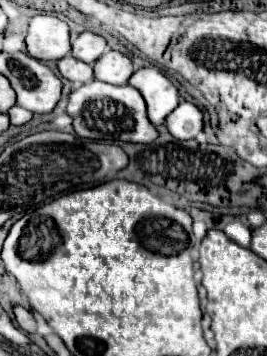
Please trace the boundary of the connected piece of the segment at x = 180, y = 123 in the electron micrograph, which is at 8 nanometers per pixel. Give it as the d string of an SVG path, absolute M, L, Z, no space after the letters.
M182 101L166 117L166 129L176 139L194 139L202 131L202 113L200 113L200 109L190 101Z

